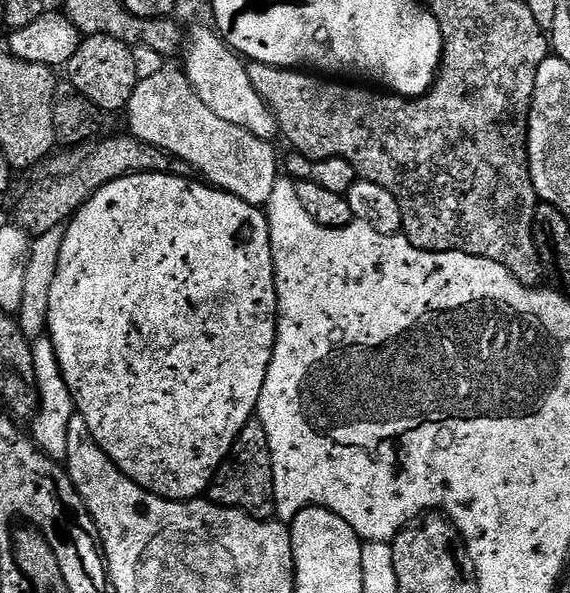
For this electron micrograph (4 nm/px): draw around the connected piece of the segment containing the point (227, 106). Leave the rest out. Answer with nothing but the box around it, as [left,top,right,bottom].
[182,26,281,143]

